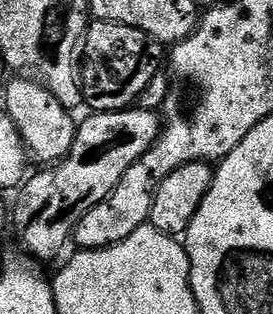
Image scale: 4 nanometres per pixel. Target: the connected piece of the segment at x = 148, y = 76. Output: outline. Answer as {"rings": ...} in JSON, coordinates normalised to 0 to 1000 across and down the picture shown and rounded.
{"rings":[[[355,61],[333,64],[326,92],[315,96],[315,124],[308,134],[308,191],[297,197],[293,217],[300,223],[300,280],[308,287],[308,322],[322,338],[333,334],[333,350],[363,360],[418,360],[432,347],[480,344],[516,312],[520,293],[542,277],[542,264],[557,264],[557,252],[582,242],[586,217],[601,207],[601,143],[590,131],[571,131],[546,118],[527,99],[513,99],[498,86],[469,86],[454,73],[425,73],[421,67],[363,67]]]}

